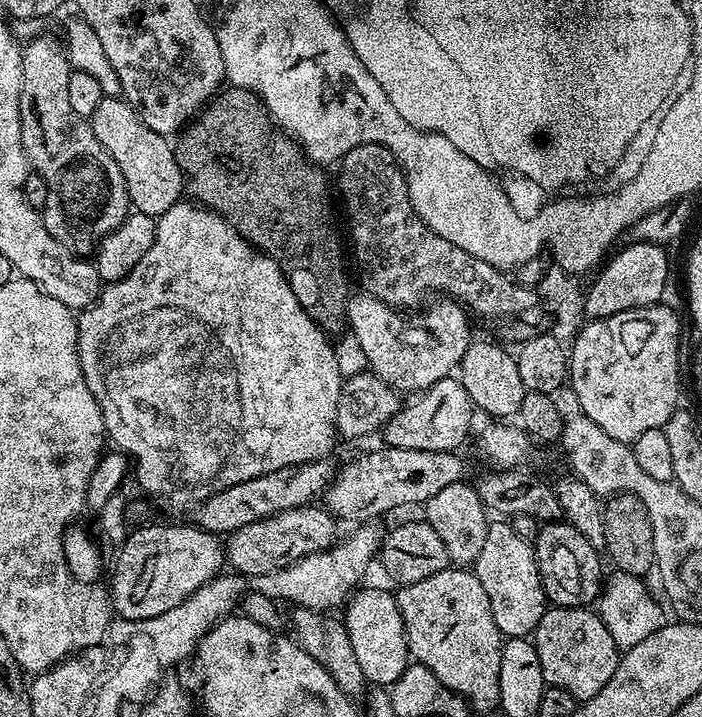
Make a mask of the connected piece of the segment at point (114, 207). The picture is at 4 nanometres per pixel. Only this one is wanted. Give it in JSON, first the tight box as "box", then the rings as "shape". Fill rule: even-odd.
{"box":[20,36,130,258],"shape":[[[40,36],[23,45],[20,125],[31,171],[46,182],[42,215],[50,238],[73,256],[88,258],[95,253],[100,240],[128,217],[130,205],[118,162],[94,138],[91,123],[72,108],[69,83],[73,71],[65,45],[54,37]]]}

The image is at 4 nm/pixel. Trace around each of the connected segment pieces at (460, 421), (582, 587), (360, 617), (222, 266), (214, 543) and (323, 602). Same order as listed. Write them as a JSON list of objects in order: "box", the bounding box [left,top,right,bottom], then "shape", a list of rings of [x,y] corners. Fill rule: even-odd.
[{"box":[383,378,474,452],"shape":[[[449,378],[428,385],[428,389],[415,397],[413,404],[405,403],[384,423],[383,443],[389,448],[402,450],[434,450],[456,452],[459,444],[472,428],[474,405],[459,379]]]},{"box":[534,522,602,608],"shape":[[[567,522],[545,523],[536,535],[534,547],[544,595],[553,605],[561,608],[583,608],[599,597],[602,591],[601,553],[590,546],[574,526]]]},{"box":[342,588,410,686],"shape":[[[363,588],[351,593],[343,609],[342,619],[365,681],[372,686],[391,686],[398,682],[410,663],[404,619],[391,591],[388,593],[380,588]]]},{"box":[76,202,342,510],"shape":[[[181,202],[170,206],[166,214],[159,216],[156,220],[154,246],[142,254],[142,262],[138,262],[130,274],[101,287],[99,296],[91,306],[79,313],[76,329],[82,374],[90,394],[94,394],[100,407],[107,439],[111,443],[113,440],[116,443],[113,445],[128,457],[134,476],[136,472],[136,480],[145,492],[141,493],[149,501],[157,500],[164,508],[188,510],[218,494],[218,490],[238,486],[238,482],[250,482],[250,478],[333,455],[332,447],[338,444],[336,407],[342,383],[333,341],[299,304],[278,262],[252,247],[246,238],[238,234],[233,224],[208,208],[195,202]]]},{"box":[110,522,226,620],"shape":[[[188,522],[152,523],[145,523],[137,527],[140,528],[137,532],[130,533],[116,556],[110,604],[115,615],[122,620],[154,618],[158,614],[166,614],[166,610],[174,610],[174,606],[186,602],[186,598],[190,598],[190,594],[203,584],[221,575],[226,564],[225,545],[213,532],[203,532]]]},{"box":[255,522,382,612],"shape":[[[376,522],[361,523],[351,529],[352,533],[345,540],[344,537],[337,539],[325,552],[315,552],[282,570],[255,577],[255,591],[266,594],[271,600],[289,600],[289,605],[315,612],[339,609],[349,593],[361,583],[359,580],[367,574],[372,560],[374,564],[377,559],[382,543],[382,531],[378,525]]]}]

